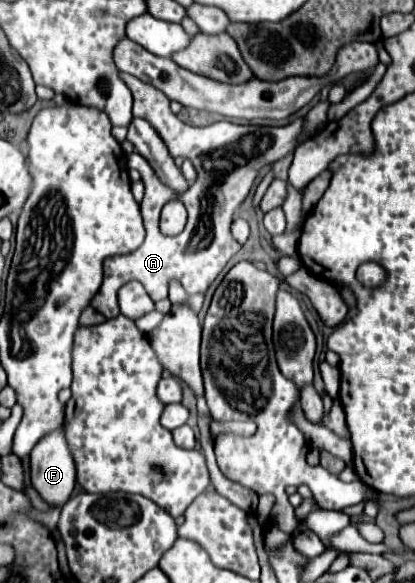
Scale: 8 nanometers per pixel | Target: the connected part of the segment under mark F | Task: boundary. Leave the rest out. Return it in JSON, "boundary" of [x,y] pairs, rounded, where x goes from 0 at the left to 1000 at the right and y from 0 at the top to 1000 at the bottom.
{"boundary":[[[157,731],[99,751],[75,775],[75,830],[123,868],[152,868],[181,834],[181,789],[157,751]]]}

